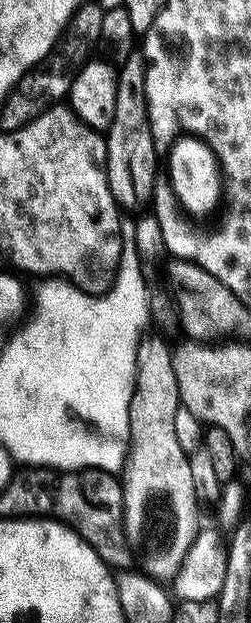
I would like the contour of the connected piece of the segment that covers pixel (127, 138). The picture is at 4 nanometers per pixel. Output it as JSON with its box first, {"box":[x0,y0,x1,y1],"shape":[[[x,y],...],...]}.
{"box":[105,50,160,208],"shape":[[[141,50],[134,52],[117,68],[116,113],[112,125],[105,132],[106,176],[114,200],[123,208],[149,204],[154,193],[154,178],[160,173],[160,151],[154,145],[150,114],[146,100],[146,56]]]}

